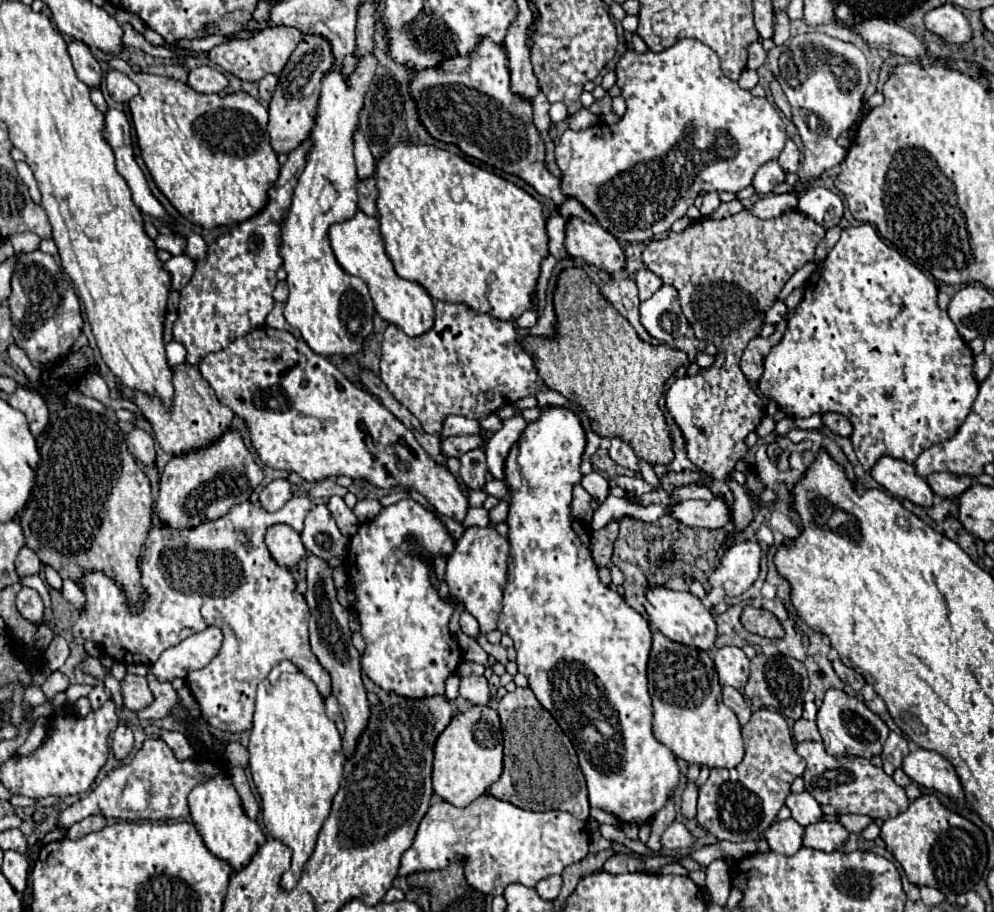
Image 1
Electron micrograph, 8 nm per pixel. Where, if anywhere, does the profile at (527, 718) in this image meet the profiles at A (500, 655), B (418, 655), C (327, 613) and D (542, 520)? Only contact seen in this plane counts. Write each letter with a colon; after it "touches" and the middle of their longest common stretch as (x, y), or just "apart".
A: apart
B: apart
C: apart
D: touches (570, 741)

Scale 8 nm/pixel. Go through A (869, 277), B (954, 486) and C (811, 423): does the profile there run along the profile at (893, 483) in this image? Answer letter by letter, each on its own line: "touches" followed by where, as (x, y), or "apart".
A: touches (891, 458)
B: touches (929, 486)
C: apart

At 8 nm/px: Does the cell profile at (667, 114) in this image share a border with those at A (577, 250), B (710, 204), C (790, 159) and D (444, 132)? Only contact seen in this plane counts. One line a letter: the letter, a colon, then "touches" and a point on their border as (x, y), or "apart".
A: touches (609, 233)
B: touches (709, 191)
C: touches (781, 149)
D: touches (560, 188)

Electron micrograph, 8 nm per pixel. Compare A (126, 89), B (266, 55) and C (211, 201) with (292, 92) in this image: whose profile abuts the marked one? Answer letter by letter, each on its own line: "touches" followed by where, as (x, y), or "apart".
A: apart
B: touches (290, 54)
C: touches (268, 134)

